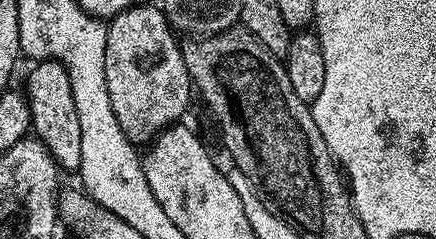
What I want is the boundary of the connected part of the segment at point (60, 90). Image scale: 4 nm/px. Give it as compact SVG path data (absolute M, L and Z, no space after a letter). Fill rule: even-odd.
M41 61L30 67L25 92L27 102L31 104L34 136L51 152L60 170L78 170L81 163L81 119L77 119L77 103L73 103L69 71L59 61Z

